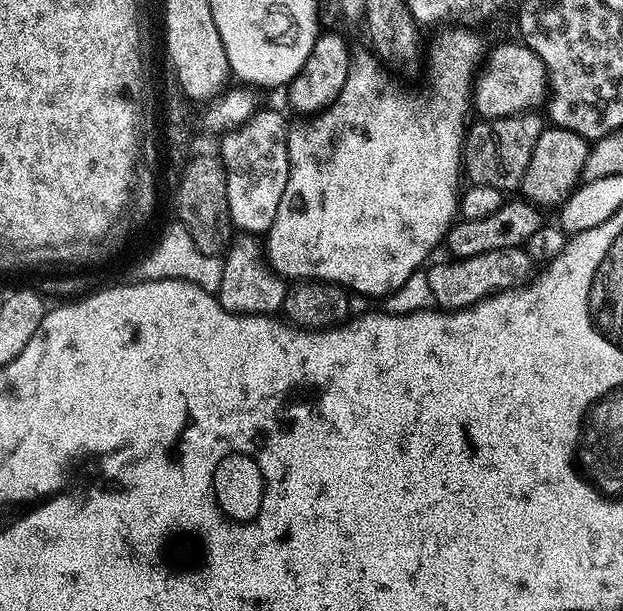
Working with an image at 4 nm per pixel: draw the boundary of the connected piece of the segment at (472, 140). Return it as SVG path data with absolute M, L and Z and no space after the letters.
M533 110L519 112L516 116L499 116L497 120L481 119L476 123L480 124L473 123L464 138L463 175L467 179L469 176L472 184L494 186L494 190L505 194L515 193L522 182L522 174L526 174L526 166L530 166L530 154L534 154L538 134L545 130L545 117Z

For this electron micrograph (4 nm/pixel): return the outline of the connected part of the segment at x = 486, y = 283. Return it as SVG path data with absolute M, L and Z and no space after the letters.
M523 247L506 250L490 250L482 254L449 259L449 264L436 264L427 269L430 294L434 294L436 304L444 310L469 308L479 300L486 299L494 292L505 288L515 288L529 279L534 265Z

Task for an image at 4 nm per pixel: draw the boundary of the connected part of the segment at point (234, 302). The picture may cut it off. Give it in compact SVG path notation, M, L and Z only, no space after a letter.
M252 234L237 235L222 256L224 269L218 299L222 307L239 316L270 316L279 313L288 293L285 277L277 274L269 264L265 245L256 240L259 239Z

